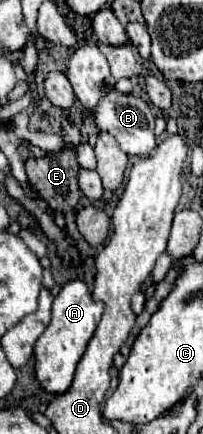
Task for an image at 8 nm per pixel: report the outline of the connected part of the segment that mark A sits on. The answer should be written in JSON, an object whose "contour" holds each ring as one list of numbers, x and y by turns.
{"contour":[[69,280,53,300,53,314,47,330,35,342,35,378,51,394,63,394,75,374,75,366,85,352,93,330,103,314,103,302,95,302,83,280]]}

